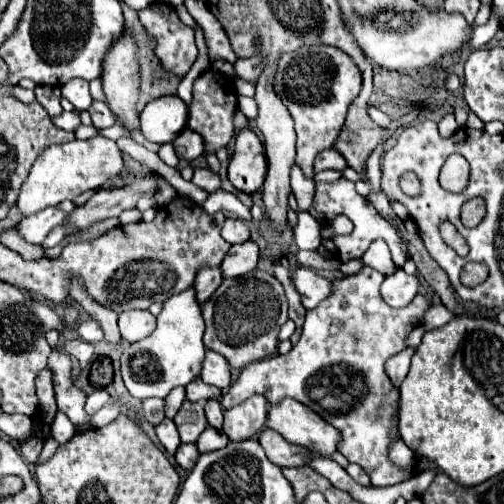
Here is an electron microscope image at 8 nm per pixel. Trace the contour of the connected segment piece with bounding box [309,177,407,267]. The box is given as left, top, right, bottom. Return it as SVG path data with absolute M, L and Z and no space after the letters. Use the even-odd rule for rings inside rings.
M343 177L337 179L337 181L333 181L333 183L315 181L315 197L313 197L313 205L309 207L309 213L311 213L313 217L317 217L323 225L329 225L329 221L333 221L333 217L337 217L337 215L347 215L347 217L353 221L355 227L353 227L353 231L351 231L349 235L331 237L331 241L335 243L335 249L337 249L337 253L339 253L341 263L345 263L345 261L349 261L349 259L361 257L361 255L367 251L369 243L375 241L377 237L381 237L381 239L387 241L387 245L389 245L389 249L391 249L391 255L393 255L393 263L395 263L397 267L403 267L403 263L407 261L407 247L405 247L405 243L401 241L401 237L397 235L395 227L393 227L389 221L385 221L365 197L361 197L361 195L355 191L355 183L353 183L353 181L347 181L347 179L343 179Z

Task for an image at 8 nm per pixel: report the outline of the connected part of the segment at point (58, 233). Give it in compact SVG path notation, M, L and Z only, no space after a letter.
M59 225L57 229L51 229L51 231L49 231L49 235L45 237L45 241L43 241L41 245L43 245L45 249L55 247L59 241L63 241L63 239L65 239L65 233L67 233L67 231L69 231L69 229L67 229L67 227L61 227L61 225Z

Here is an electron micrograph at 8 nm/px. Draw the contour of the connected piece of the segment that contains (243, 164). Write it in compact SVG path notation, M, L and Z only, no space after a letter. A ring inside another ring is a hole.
M243 127L237 133L235 153L229 163L229 181L235 189L251 195L261 189L265 181L265 151L259 137Z

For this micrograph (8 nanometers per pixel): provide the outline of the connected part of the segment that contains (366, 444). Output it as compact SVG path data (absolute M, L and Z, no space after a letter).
M363 267L361 273L357 273L357 275L335 279L333 295L327 297L325 301L321 301L321 305L317 305L315 309L307 311L301 339L297 341L297 345L293 345L291 353L273 355L273 357L267 357L253 365L247 365L241 371L239 379L229 387L229 391L223 393L223 397L219 401L223 409L229 409L229 407L243 403L245 399L249 399L253 395L263 395L271 405L279 403L285 397L297 399L299 403L307 405L317 415L321 415L329 425L339 429L339 433L345 437L345 451L341 451L341 455L345 455L349 459L349 463L357 463L361 469L365 469L371 483L377 487L407 481L429 467L429 459L425 459L417 453L409 467L399 467L389 459L389 447L395 441L399 441L399 431L397 431L399 389L393 387L383 365L389 357L393 357L395 353L399 353L407 347L407 343L405 343L407 335L421 323L421 319L423 319L425 311L431 307L431 303L427 301L425 295L417 293L415 301L409 303L409 307L393 309L379 295L381 281L383 281L383 275L371 267Z

